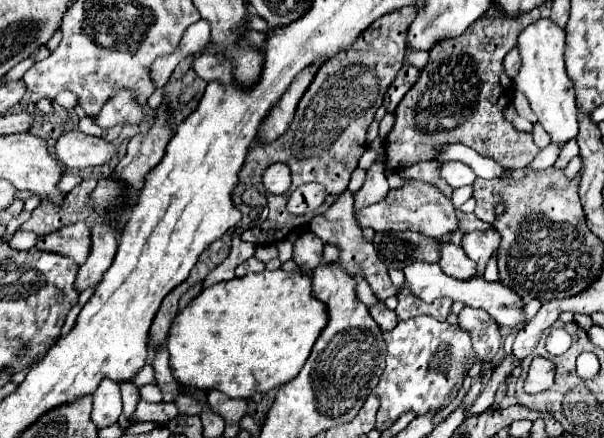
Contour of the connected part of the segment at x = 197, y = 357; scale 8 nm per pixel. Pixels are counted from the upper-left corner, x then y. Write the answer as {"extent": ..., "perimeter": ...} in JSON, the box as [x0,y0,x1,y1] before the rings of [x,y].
{"extent":[167,270,327,398],"perimeter":[[[283,270],[251,272],[243,278],[207,286],[183,312],[175,316],[167,336],[169,366],[173,378],[181,386],[203,392],[219,390],[229,398],[249,398],[255,392],[265,394],[299,374],[319,330],[323,330],[323,322],[327,322],[327,314],[323,314],[323,306],[311,298],[309,276]]]}

